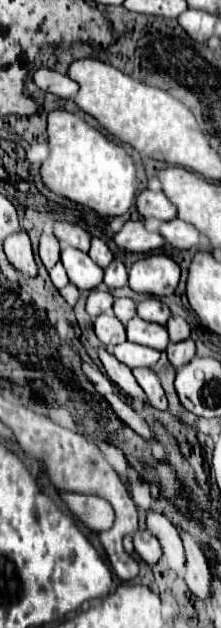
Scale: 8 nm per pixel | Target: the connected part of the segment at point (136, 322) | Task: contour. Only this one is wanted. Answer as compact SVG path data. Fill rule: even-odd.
M133 317L125 329L127 329L127 339L137 343L137 345L147 345L147 347L157 349L157 351L167 349L169 337L167 337L167 329L163 325Z

